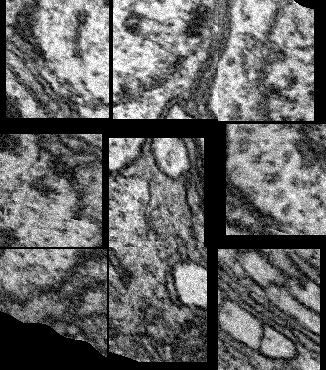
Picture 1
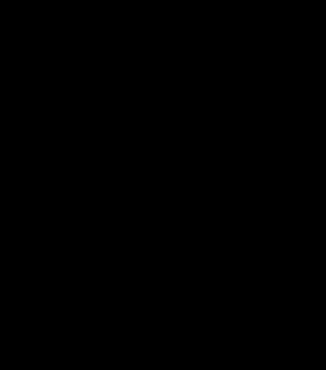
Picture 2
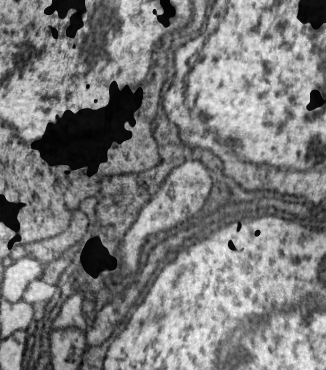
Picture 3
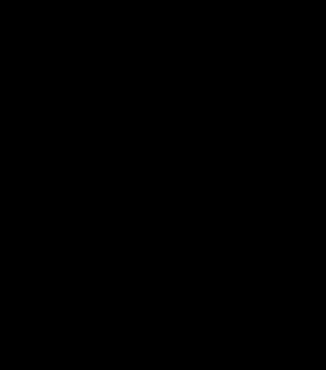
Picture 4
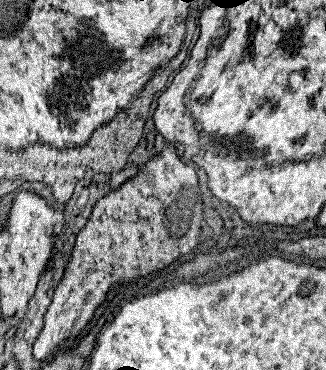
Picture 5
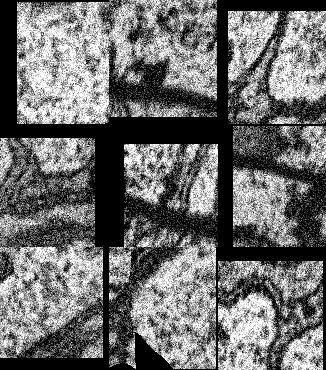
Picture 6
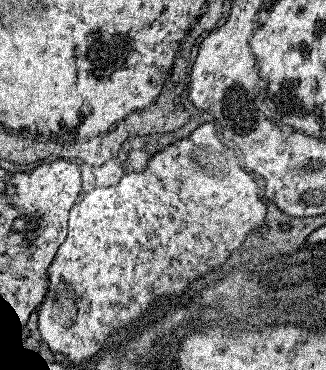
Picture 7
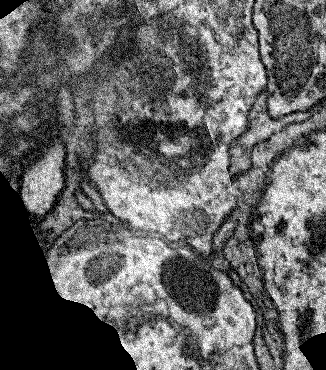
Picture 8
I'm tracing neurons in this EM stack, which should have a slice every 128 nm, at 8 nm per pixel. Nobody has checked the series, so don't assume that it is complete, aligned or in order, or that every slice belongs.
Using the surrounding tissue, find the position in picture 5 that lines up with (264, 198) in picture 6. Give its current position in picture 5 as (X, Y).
(28, 94)

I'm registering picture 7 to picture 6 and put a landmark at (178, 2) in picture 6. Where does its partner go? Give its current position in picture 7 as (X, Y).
(309, 18)

